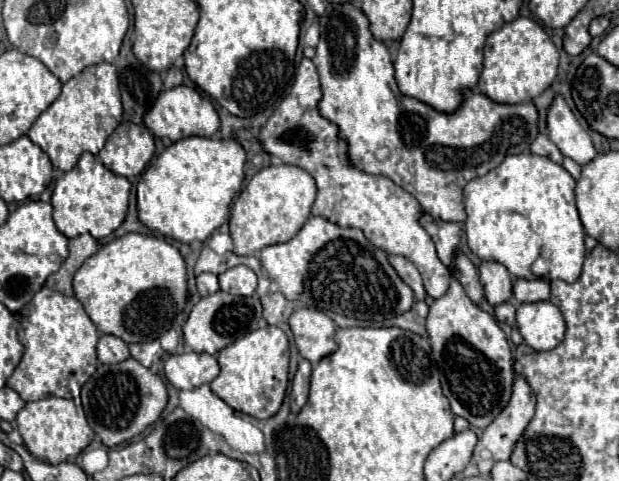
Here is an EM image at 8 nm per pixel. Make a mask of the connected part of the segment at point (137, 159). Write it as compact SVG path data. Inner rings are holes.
M123 122L105 142L103 150L99 152L99 160L113 174L131 180L145 170L153 154L155 154L155 144L151 132L145 126Z

